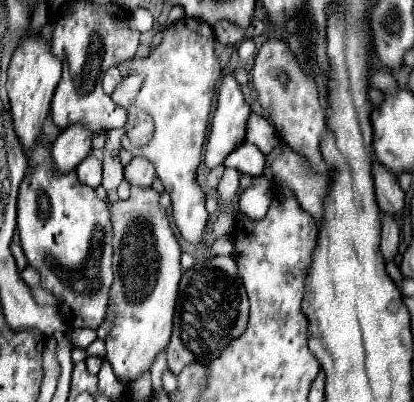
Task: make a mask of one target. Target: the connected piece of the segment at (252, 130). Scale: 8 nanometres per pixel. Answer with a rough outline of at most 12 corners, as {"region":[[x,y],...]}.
{"region":[[250,117],[246,141],[268,155],[280,143],[272,123]]}

